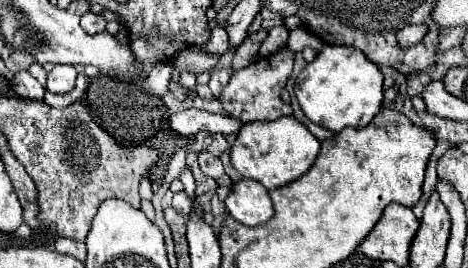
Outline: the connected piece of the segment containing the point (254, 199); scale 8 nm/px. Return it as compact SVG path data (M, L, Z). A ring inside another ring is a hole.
M241 178L233 184L231 194L225 198L229 216L243 226L259 226L273 218L273 202L269 192L255 180Z

